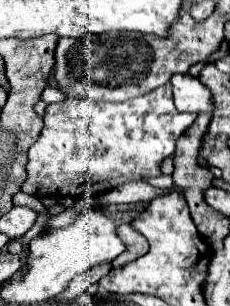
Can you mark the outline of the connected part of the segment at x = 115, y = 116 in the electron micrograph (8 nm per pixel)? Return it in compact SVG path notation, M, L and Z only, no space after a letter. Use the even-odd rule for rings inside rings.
M171 84L159 86L149 94L137 96L125 102L105 102L105 100L91 100L91 98L67 98L59 104L49 104L43 118L43 130L39 142L33 142L29 150L29 164L27 164L27 180L23 184L23 192L31 196L79 196L81 184L87 184L89 190L95 194L107 192L117 188L125 182L137 182L147 176L159 174L159 164L163 158L175 152L175 142L181 134L193 124L197 114L179 112L173 104Z

